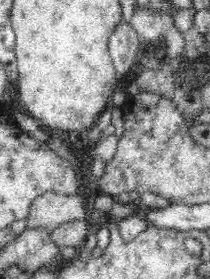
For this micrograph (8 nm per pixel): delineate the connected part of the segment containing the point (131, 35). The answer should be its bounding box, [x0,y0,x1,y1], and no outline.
[108,21,138,81]

